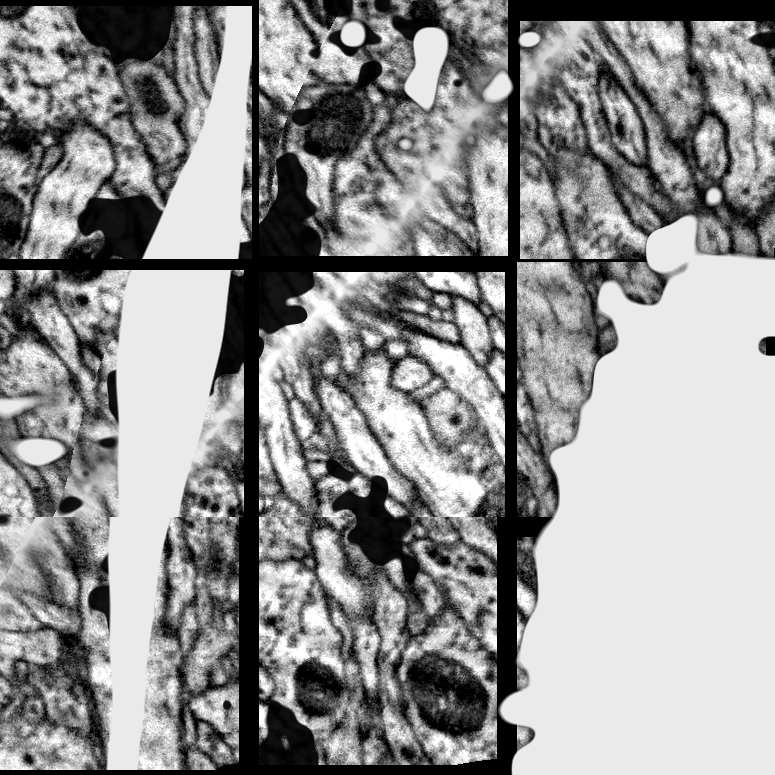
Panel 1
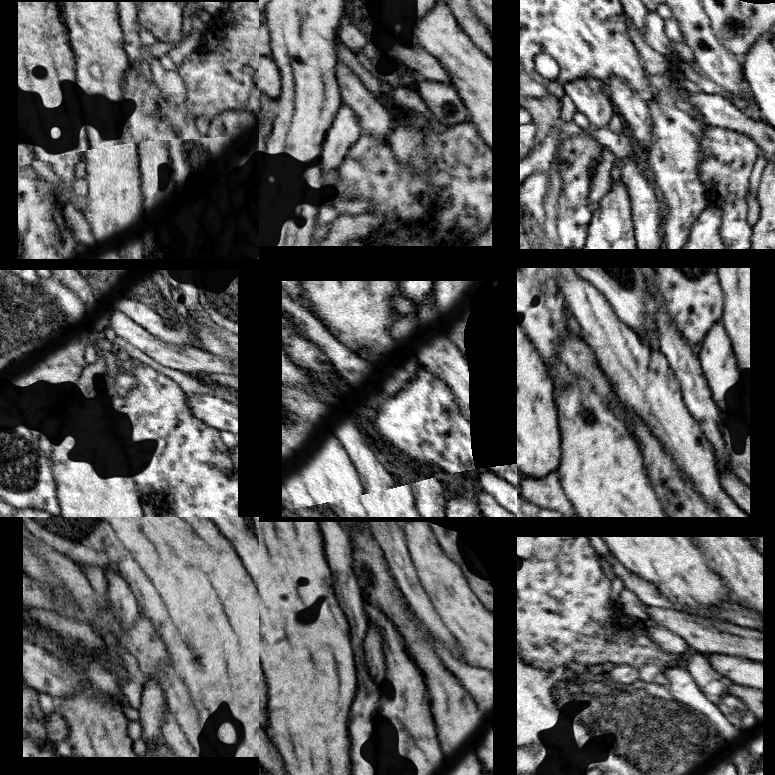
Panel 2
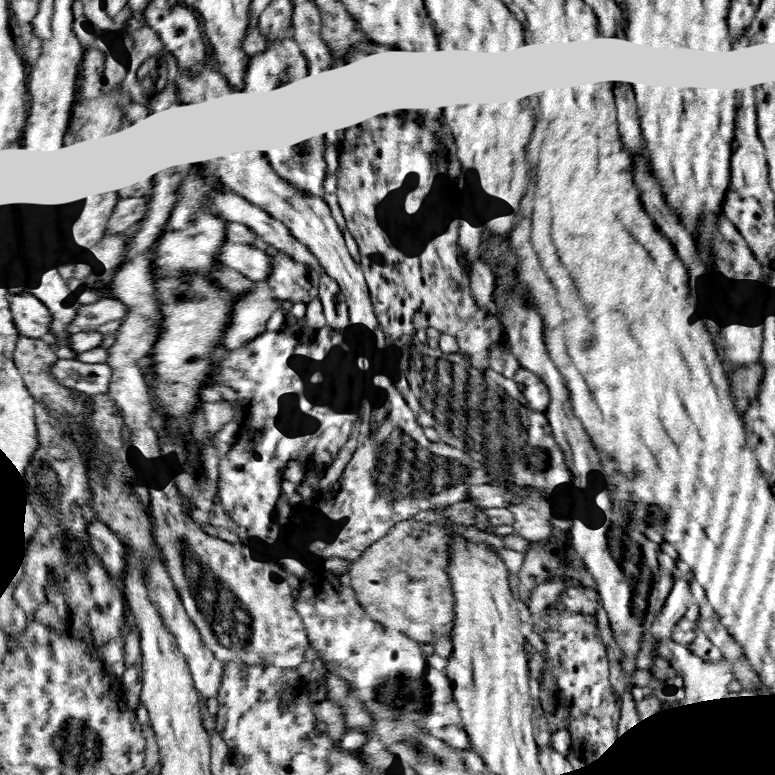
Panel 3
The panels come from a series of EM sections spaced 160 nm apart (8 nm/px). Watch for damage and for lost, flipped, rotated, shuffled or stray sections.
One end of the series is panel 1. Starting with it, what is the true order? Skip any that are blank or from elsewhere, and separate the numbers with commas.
1, 2, 3

